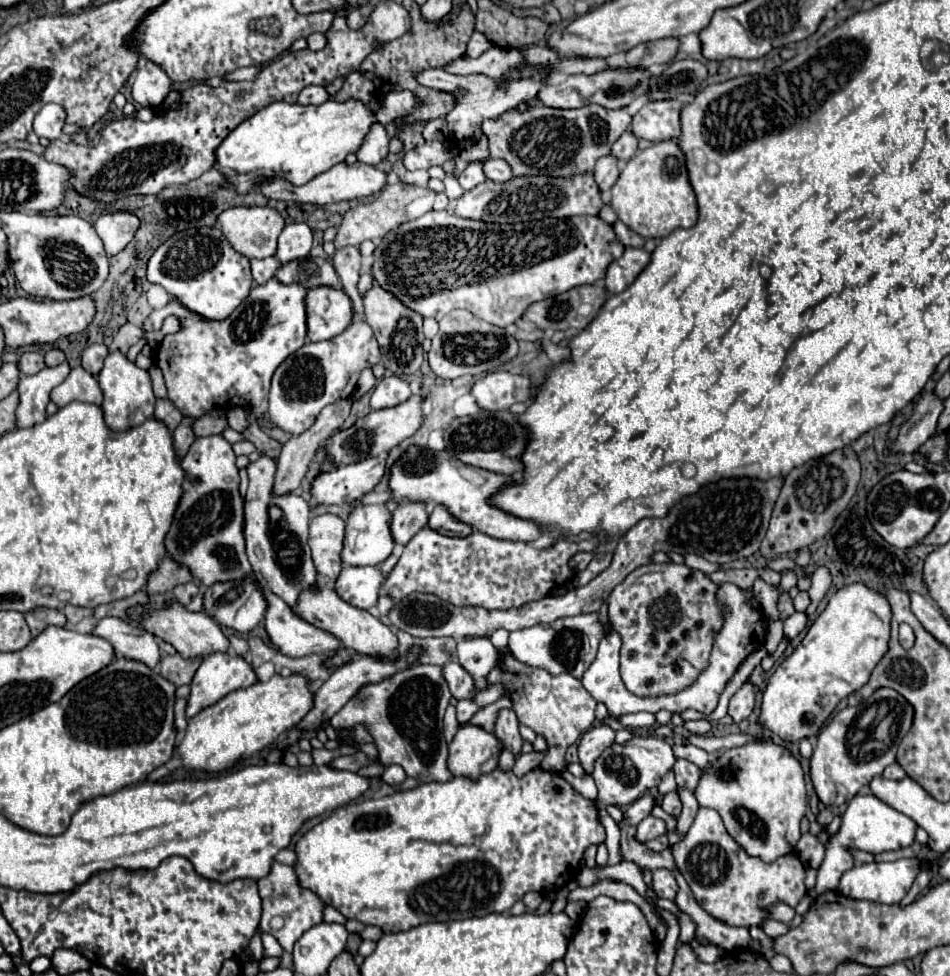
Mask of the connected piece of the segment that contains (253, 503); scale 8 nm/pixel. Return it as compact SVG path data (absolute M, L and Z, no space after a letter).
M261 455L247 467L249 473L249 489L245 497L245 541L247 541L247 557L253 565L253 571L259 573L271 593L281 597L287 605L295 605L299 593L307 587L315 585L315 565L311 559L311 549L307 545L309 539L309 505L303 497L291 493L285 497L273 495L273 475L275 461L267 455Z

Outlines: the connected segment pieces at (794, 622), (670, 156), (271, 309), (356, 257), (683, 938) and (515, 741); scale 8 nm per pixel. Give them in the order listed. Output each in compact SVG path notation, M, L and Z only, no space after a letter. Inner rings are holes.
M793 613L785 623L783 623L783 631L785 631L785 639L793 641L807 625L807 615L805 613Z
M675 139L653 143L633 155L613 185L611 195L611 207L619 219L645 239L663 239L679 227L689 229L697 223L697 199L689 183L685 153Z
M271 279L255 285L247 299L223 321L201 317L177 299L163 309L153 311L143 329L159 331L165 317L175 315L183 321L183 329L167 335L157 347L155 365L163 371L169 399L187 417L201 417L217 405L227 407L259 407L269 395L275 369L307 339L307 289L301 283L283 285Z
M343 247L339 251L335 251L333 255L333 267L341 279L341 285L345 287L347 295L351 297L353 305L357 305L359 309L355 309L355 315L359 315L357 311L363 313L363 299L359 295L357 283L359 283L359 271L361 271L361 253L359 247Z
M681 911L681 915L679 915L679 919L681 919L679 943L691 943L691 941L695 939L695 929L697 929L697 925L695 925L695 921L693 921L687 913L683 913L683 911Z
M501 709L495 721L495 735L503 741L505 749L519 753L521 751L521 735L519 735L519 721L513 709Z

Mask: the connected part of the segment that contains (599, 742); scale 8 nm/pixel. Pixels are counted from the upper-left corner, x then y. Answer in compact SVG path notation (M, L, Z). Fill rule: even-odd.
M601 723L601 725L595 725L591 727L583 737L581 737L581 743L579 743L579 759L581 759L581 765L587 773L593 771L593 763L595 759L613 745L613 739L615 739L615 731Z

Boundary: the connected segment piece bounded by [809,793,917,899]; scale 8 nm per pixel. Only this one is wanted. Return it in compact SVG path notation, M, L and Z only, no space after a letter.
M873 793L855 795L849 801L845 813L841 815L839 831L825 845L825 859L823 859L819 873L817 873L817 885L813 891L809 891L809 895L813 899L817 899L819 895L823 895L827 891L839 889L841 875L853 867L851 849L861 849L861 851L869 851L869 853L883 853L883 851L901 849L901 847L907 847L913 843L915 829L917 829L917 823L913 819L895 811L893 807L889 807L887 803L877 799Z

